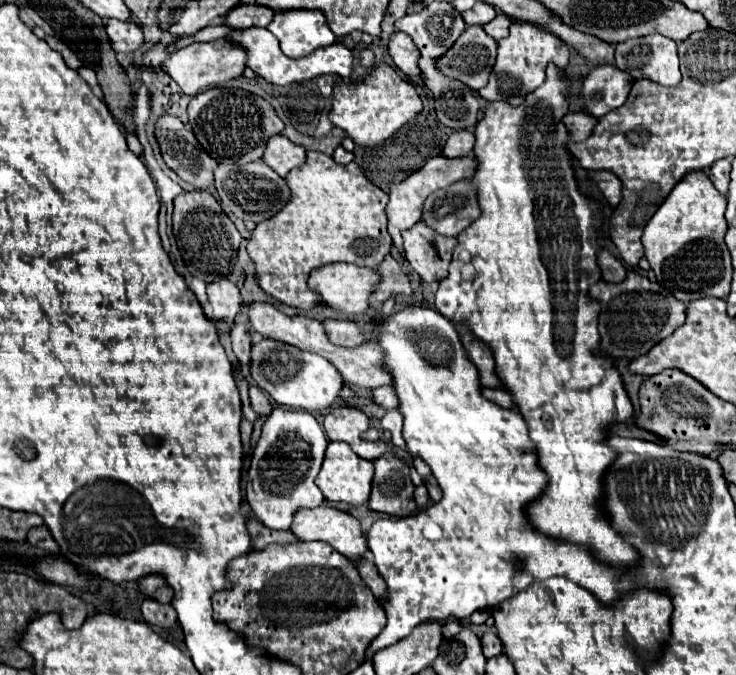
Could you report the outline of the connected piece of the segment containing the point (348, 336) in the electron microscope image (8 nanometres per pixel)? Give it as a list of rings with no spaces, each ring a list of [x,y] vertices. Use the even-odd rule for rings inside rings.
[[[328,318],[322,322],[324,324],[324,330],[328,334],[328,340],[332,344],[338,344],[338,346],[360,346],[364,342],[364,334],[362,330],[352,322],[352,320],[338,320],[338,318]]]

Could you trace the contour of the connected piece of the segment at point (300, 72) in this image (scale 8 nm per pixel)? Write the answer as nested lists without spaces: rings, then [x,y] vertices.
[[[248,28],[244,32],[232,32],[228,36],[228,40],[236,42],[236,44],[244,44],[244,48],[248,48],[248,54],[250,54],[246,66],[252,68],[266,82],[272,82],[272,84],[286,86],[286,84],[292,84],[292,82],[304,82],[304,80],[316,78],[320,74],[336,74],[336,76],[344,76],[344,78],[350,78],[350,74],[352,74],[352,62],[354,62],[352,50],[348,50],[340,42],[336,42],[332,46],[326,46],[326,48],[318,48],[316,52],[312,52],[304,58],[288,58],[280,50],[276,36],[272,36],[272,32],[266,30],[266,28]]]

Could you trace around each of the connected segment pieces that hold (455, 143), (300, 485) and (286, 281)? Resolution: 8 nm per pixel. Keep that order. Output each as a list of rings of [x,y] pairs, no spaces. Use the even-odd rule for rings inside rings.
[[[468,130],[452,132],[444,144],[444,156],[446,158],[460,158],[470,156],[474,148],[474,134]]]
[[[274,408],[262,428],[262,438],[252,454],[246,500],[254,516],[268,528],[288,530],[296,508],[314,508],[324,502],[314,478],[322,466],[328,438],[310,412]]]
[[[308,152],[308,160],[304,166],[292,170],[288,176],[288,186],[292,188],[292,196],[284,210],[280,210],[272,220],[258,224],[252,232],[252,240],[248,242],[248,254],[256,262],[258,282],[276,300],[300,308],[310,310],[316,302],[314,292],[308,292],[306,280],[308,274],[330,262],[352,262],[358,266],[380,266],[384,258],[390,254],[392,238],[386,230],[386,212],[384,206],[388,202],[388,194],[374,186],[362,168],[356,162],[336,164],[332,156],[322,152]]]

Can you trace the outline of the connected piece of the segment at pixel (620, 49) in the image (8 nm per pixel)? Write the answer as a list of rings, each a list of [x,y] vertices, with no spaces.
[[[662,34],[632,38],[616,46],[616,66],[634,80],[648,78],[662,86],[676,86],[682,80],[678,44]]]

